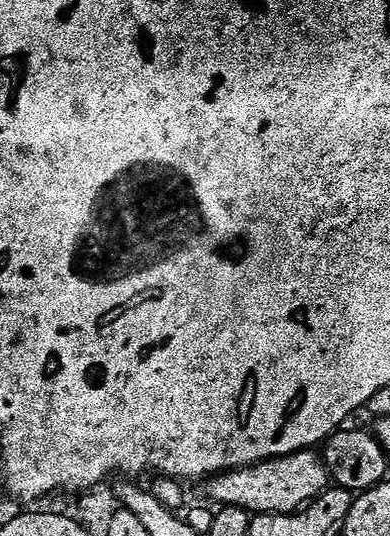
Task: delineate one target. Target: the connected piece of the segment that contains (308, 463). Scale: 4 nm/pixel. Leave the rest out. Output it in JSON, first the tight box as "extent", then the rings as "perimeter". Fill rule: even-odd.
{"extent":[210,449,332,515],"perimeter":[[[314,449],[282,455],[279,459],[266,459],[262,463],[253,463],[250,467],[238,467],[234,471],[224,471],[215,474],[211,479],[214,480],[210,483],[210,495],[215,499],[215,504],[222,503],[218,505],[223,508],[238,507],[241,511],[249,511],[254,515],[295,514],[313,503],[332,483],[326,463],[322,460],[321,454]]]}

